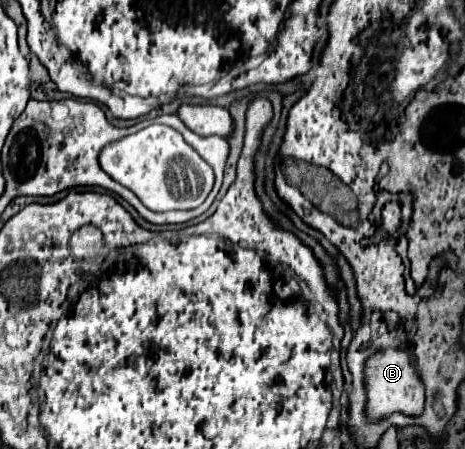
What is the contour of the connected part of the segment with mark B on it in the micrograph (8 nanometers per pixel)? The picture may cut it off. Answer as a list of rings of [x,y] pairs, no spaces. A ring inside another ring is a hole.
[[[399,347],[399,349],[381,349],[375,351],[369,359],[367,365],[363,367],[365,373],[365,387],[367,387],[367,419],[369,421],[381,421],[387,419],[393,413],[403,413],[409,417],[419,417],[423,415],[423,405],[425,405],[425,385],[417,373],[415,359],[409,359],[409,349]],[[393,395],[419,395],[419,397],[393,397]]]

